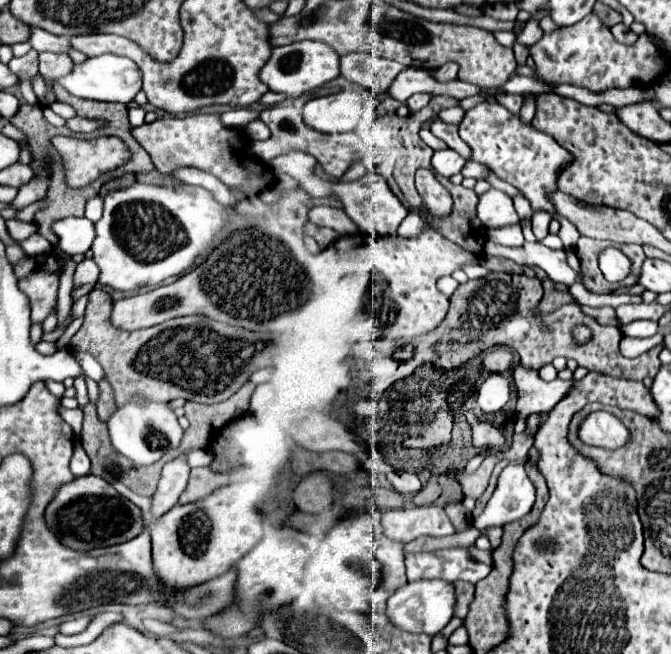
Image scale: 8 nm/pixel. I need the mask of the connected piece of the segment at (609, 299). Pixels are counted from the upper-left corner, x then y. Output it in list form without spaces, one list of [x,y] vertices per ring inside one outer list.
[[[575,282],[569,288],[574,300],[581,305],[588,305],[591,307],[611,306],[616,308],[618,304],[627,303],[642,303],[640,295],[613,295],[613,294],[594,294],[588,291],[581,282]]]

